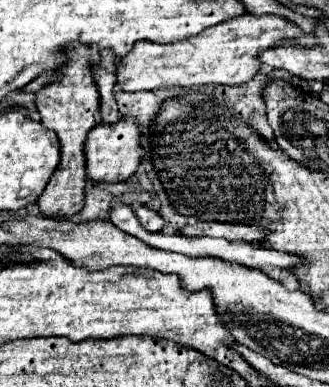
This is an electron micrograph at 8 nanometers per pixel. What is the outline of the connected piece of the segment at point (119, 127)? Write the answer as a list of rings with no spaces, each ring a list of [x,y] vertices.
[[[119,119],[115,125],[99,123],[85,141],[85,167],[87,179],[93,183],[125,183],[137,171],[143,149],[141,149],[139,125],[135,119]]]

